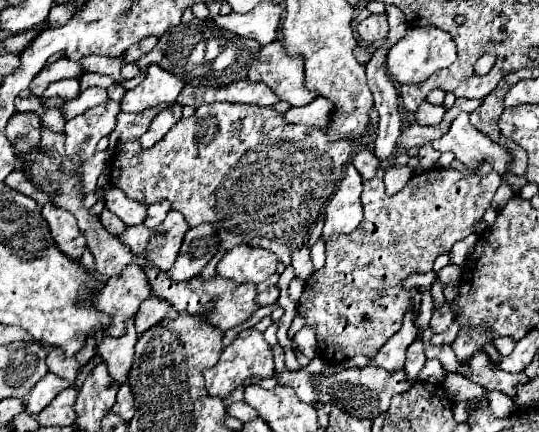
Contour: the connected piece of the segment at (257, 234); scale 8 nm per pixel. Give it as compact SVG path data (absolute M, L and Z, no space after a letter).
M211 103L201 105L189 119L179 119L151 149L141 149L137 141L131 141L119 149L111 159L111 183L129 199L145 205L169 199L171 207L183 213L189 227L209 223L219 237L215 257L199 273L203 281L209 281L217 275L215 267L225 251L239 243L269 249L281 263L289 265L291 253L301 247L309 227L315 223L323 205L343 179L345 163L349 161L351 151L353 143L347 139L329 141L317 127L281 123L281 113L273 111L271 107Z

